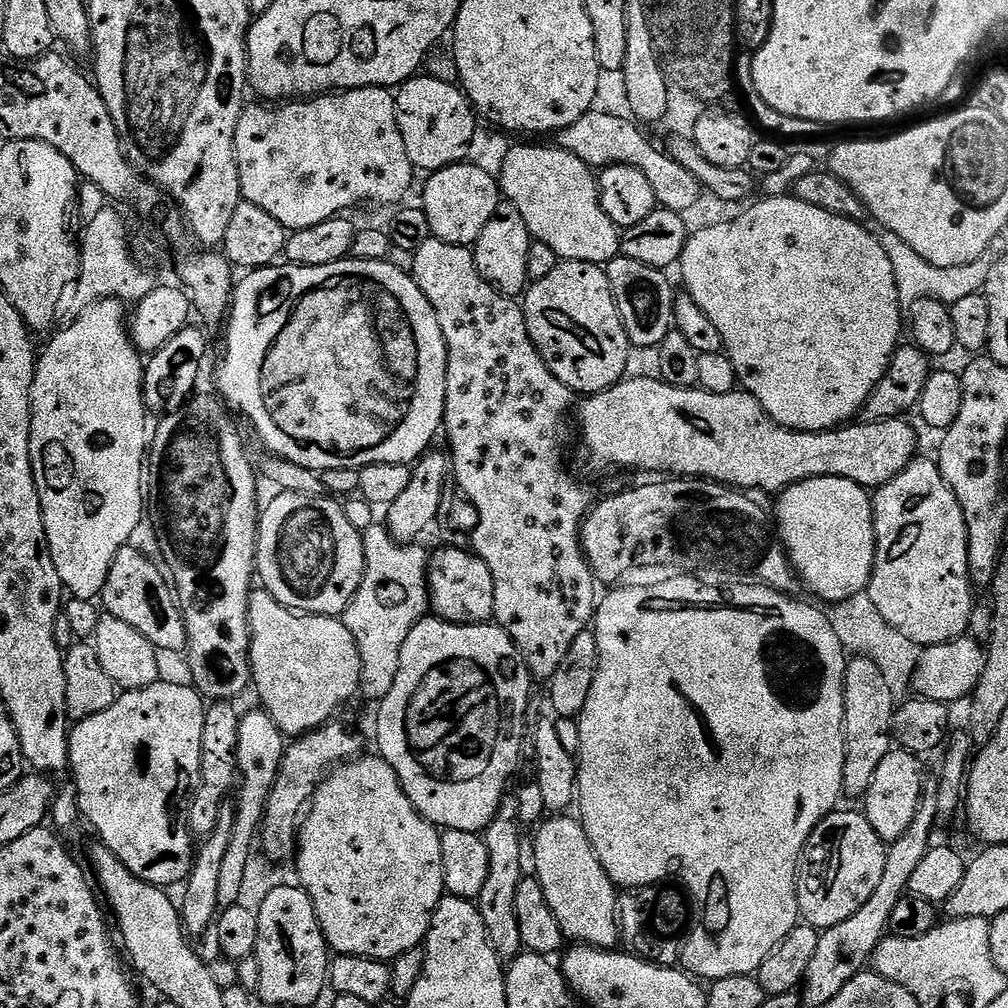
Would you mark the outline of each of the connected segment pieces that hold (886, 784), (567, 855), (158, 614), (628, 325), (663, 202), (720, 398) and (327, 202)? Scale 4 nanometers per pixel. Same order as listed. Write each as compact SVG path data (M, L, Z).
M893 750L878 762L878 770L874 774L874 782L870 782L870 790L862 797L864 817L874 826L878 838L891 842L902 838L906 830L910 830L910 822L914 822L914 814L918 814L920 800L924 797L924 764L914 752Z
M556 814L548 820L540 828L540 833L536 836L536 872L535 879L539 880L542 890L546 894L546 902L550 902L550 910L554 910L554 918L558 918L558 926L562 926L565 937L569 941L576 944L589 944L592 948L610 948L615 949L621 943L620 921L618 919L618 888L613 884L612 879L606 874L606 870L602 866L602 862L598 858L598 854L594 850L594 846L590 842L590 838L586 838L586 830L579 819L573 818L568 814Z
M135 546L118 550L114 562L110 566L110 574L106 574L106 586L102 593L102 608L105 613L114 618L122 618L129 626L134 626L138 634L142 634L161 653L183 653L188 646L188 631L184 625L184 613L180 611L180 601L170 583L169 577L144 552L139 552Z
M618 255L606 265L608 281L612 283L612 293L628 335L629 345L636 348L659 349L660 343L674 330L672 310L674 307L674 291L668 281L667 271L646 266L642 262L634 262L634 258Z
M599 110L590 111L582 118L578 118L578 122L555 133L555 147L574 154L574 158L586 162L593 170L613 168L616 164L629 164L642 170L650 186L654 186L656 203L659 207L671 212L688 214L688 211L699 202L700 196L702 197L698 178L694 178L694 174L690 174L690 170L686 170L686 166L679 164L665 149L663 152L662 149L655 148L644 133L647 131L635 119L625 116L615 116L612 112Z
M655 375L652 376L636 376L631 380L631 378L625 378L620 381L620 383L615 384L614 386L610 386L606 390L602 390L601 392L591 393L587 398L581 399L584 400L579 401L578 404L578 412L580 408L580 444L584 447L584 460L589 464L592 468L637 468L640 472L668 472L664 474L671 474L676 478L703 478L705 480L710 480L718 484L723 484L725 486L732 485L740 490L752 490L748 488L761 488L764 492L773 492L773 494L779 494L784 491L784 489L789 488L791 484L800 484L804 480L809 480L810 478L822 478L823 476L833 476L834 478L846 478L850 482L854 482L855 484L862 485L863 488L867 488L869 490L875 490L880 488L884 484L890 483L892 479L895 478L898 474L902 474L902 470L906 470L906 466L911 464L913 460L917 459L918 456L918 445L917 445L917 436L915 434L915 430L913 430L911 423L907 419L897 418L894 420L873 420L871 422L852 422L847 426L841 426L838 428L831 428L829 432L795 432L794 430L790 430L789 428L782 427L778 422L774 422L774 418L770 418L770 414L766 414L766 410L762 410L762 406L758 402L758 398L754 398L750 393L745 392L743 390L737 390L735 392L731 392L730 394L710 394L706 391L705 388L695 387L695 388L679 388L678 386L670 386L664 380L657 378Z
M349 88L279 106L260 104L249 103L238 122L236 161L240 171L240 194L247 203L278 218L284 228L297 232L318 226L318 222L347 213L347 208L367 200L399 205L399 200L411 190L414 169L406 154L406 142L402 142L398 130L396 98L389 89Z

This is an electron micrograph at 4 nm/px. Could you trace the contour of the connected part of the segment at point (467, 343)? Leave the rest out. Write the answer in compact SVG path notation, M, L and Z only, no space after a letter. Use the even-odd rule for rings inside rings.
M435 238L428 240L426 246L422 246L415 253L414 268L410 273L413 280L416 281L416 285L422 290L422 294L426 294L426 298L430 302L430 306L436 311L436 317L438 318L438 326L442 326L442 334L446 338L446 346L448 347L448 377L446 378L446 406L444 407L444 423L442 425L443 431L448 431L448 444L452 447L450 451L450 464L454 469L454 480L458 485L459 491L467 497L467 500L472 503L478 510L478 522L475 529L470 533L470 539L472 539L472 545L470 545L471 551L484 560L486 566L490 568L490 573L493 575L494 586L494 620L499 624L501 628L507 630L510 634L510 638L524 653L528 661L528 670L532 673L533 677L537 681L544 680L544 682L551 681L552 675L558 670L558 666L562 666L562 658L566 658L566 654L570 650L570 646L574 646L574 638L578 638L578 634L582 634L593 623L598 607L598 595L596 596L596 588L598 589L598 581L596 576L592 573L592 568L588 564L588 559L584 557L584 545L582 543L582 529L584 526L584 520L587 518L588 513L592 511L594 507L594 499L592 500L592 492L584 484L579 484L570 473L564 472L564 447L568 444L568 411L573 411L574 393L571 388L567 388L564 383L558 378L554 378L554 374L546 366L546 362L540 357L539 350L534 346L534 342L530 338L528 333L528 327L526 326L526 318L524 317L524 309L513 297L506 296L504 293L498 291L493 284L489 284L488 281L482 278L482 274L478 270L476 265L476 258L471 247L462 244L447 244L441 240Z

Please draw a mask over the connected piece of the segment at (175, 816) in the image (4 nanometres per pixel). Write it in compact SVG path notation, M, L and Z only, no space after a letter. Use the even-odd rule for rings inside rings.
M157 682L145 688L133 688L117 695L114 706L110 710L102 710L102 714L94 714L90 718L79 721L68 733L68 762L70 776L73 776L76 789L76 802L80 805L80 814L85 821L92 823L97 832L99 843L109 848L125 866L133 872L142 882L154 884L158 888L171 889L171 884L183 885L192 872L194 859L194 837L192 828L188 825L188 816L192 812L192 798L196 794L196 787L200 784L200 767L202 766L202 726L206 701L195 687L184 684L164 684Z

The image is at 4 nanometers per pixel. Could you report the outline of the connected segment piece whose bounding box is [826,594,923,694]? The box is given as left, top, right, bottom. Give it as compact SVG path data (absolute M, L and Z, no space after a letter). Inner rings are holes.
M866 594L833 603L829 608L832 609L827 609L827 618L834 626L845 650L856 656L865 656L867 660L874 662L874 666L882 670L892 693L901 694L900 692L909 691L923 649L910 642L910 638L903 636L897 628L890 626L890 622L886 622L882 614L878 614L874 602Z

